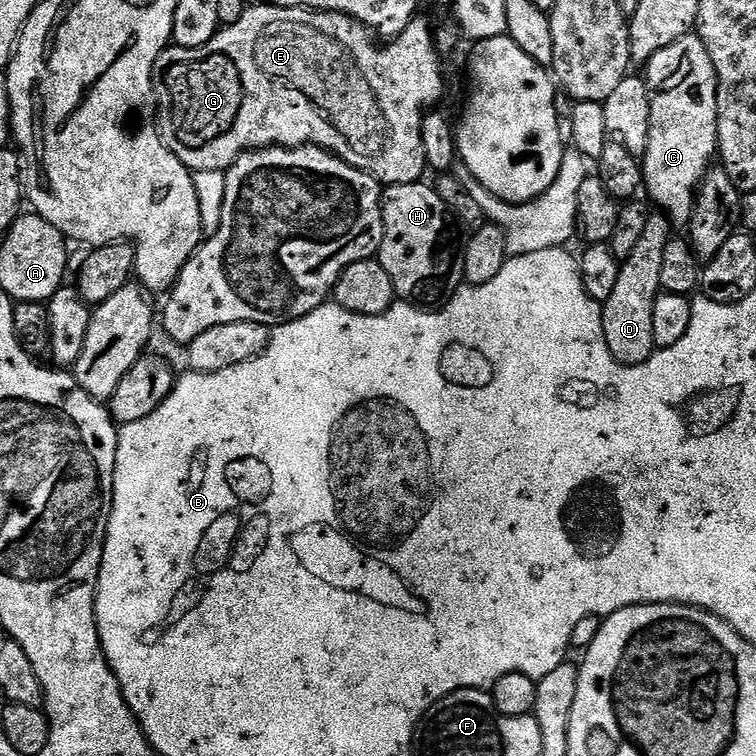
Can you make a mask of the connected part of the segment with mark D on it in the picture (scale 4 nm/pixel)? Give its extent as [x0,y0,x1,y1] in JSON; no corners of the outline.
[603,213,671,364]

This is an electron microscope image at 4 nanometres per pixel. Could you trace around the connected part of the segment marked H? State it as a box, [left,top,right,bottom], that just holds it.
[378,184,448,306]

